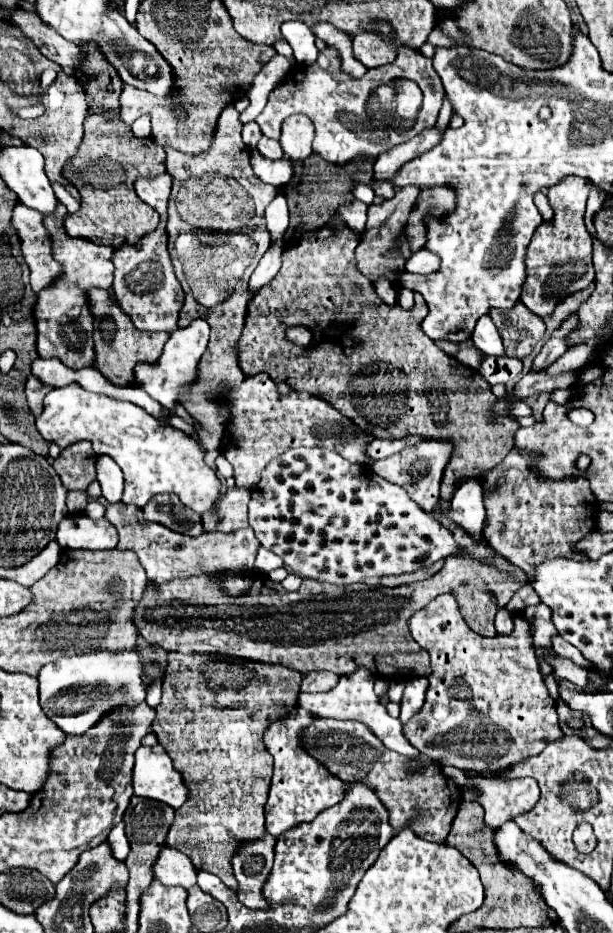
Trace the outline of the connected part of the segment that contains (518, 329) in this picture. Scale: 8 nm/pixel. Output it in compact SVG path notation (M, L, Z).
M517 302L513 312L493 310L491 320L505 342L505 352L515 354L515 358L529 356L535 348L535 342L539 342L545 334L543 320L529 312L521 302Z

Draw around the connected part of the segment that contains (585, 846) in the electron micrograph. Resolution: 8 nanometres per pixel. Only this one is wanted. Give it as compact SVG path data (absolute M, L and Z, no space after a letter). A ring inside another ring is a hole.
M581 822L581 824L577 826L575 834L573 834L573 842L575 842L575 846L577 846L577 850L579 850L581 854L593 852L595 846L597 846L597 836L595 836L595 832L593 832L593 826L587 824L587 822Z

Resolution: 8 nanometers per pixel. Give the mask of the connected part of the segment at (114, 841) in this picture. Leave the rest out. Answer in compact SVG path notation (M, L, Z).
M117 824L109 836L107 836L107 842L109 842L109 848L111 848L111 854L117 858L117 860L125 860L127 854L129 854L129 842L127 842L127 836L125 836L125 824Z

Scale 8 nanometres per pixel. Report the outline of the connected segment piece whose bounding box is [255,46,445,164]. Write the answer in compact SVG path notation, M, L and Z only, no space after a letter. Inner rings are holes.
M327 46L319 58L315 60L315 64L311 66L295 66L289 76L285 76L283 84L277 86L271 94L269 94L269 102L265 106L265 110L257 116L257 124L261 128L261 132L267 138L275 138L279 140L281 135L281 122L285 120L285 116L291 116L293 112L301 112L305 116L311 118L311 122L315 124L315 140L313 140L313 152L319 154L321 158L325 158L327 162L333 164L347 164L349 160L353 160L357 154L365 154L365 156L379 156L381 152L389 150L391 146L397 146L413 136L417 136L421 130L429 128L431 124L437 122L441 104L443 104L443 84L437 76L437 72L431 66L431 60L425 58L419 50L411 50L407 46L401 46L397 50L397 56L392 63L381 68L371 68L365 72L363 78L353 78L349 74L345 74L343 70L339 70L339 50ZM399 78L413 80L419 84L421 92L423 92L423 104L421 110L413 122L413 126L409 130L387 130L389 124L373 124L371 120L375 120L373 116L369 116L367 112L367 100L371 96L371 92L381 86L381 84L389 84L391 80Z

